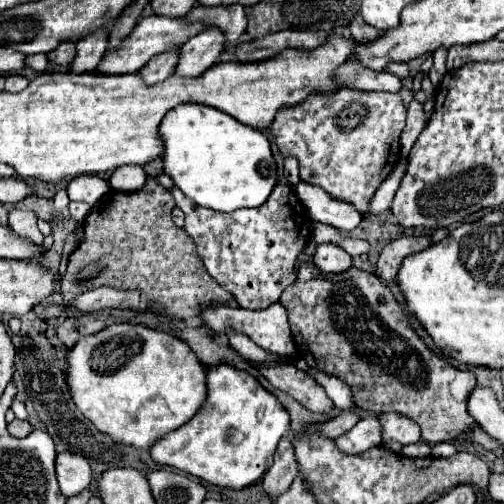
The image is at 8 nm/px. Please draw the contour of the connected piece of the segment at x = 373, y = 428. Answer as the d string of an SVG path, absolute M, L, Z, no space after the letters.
M376 416L362 418L352 430L334 440L338 450L344 454L360 454L380 444L380 424Z

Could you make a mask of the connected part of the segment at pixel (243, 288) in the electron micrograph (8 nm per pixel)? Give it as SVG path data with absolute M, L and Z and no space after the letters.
M278 184L264 206L230 214L200 208L178 188L170 188L170 194L186 216L184 230L192 238L206 272L224 290L232 292L242 308L262 310L272 302L278 302L284 288L296 280L296 258L312 232L312 220L296 198L296 192L290 186Z

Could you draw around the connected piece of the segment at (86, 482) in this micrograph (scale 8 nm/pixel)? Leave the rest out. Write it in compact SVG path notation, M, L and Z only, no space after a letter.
M60 452L56 456L56 478L60 484L60 492L70 498L90 486L92 470L86 458L70 452Z

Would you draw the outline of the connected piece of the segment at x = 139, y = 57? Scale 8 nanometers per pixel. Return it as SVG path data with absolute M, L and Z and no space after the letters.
M146 16L142 18L136 28L132 30L132 34L120 44L120 48L112 50L110 54L106 54L100 62L100 66L96 68L96 72L100 74L134 74L138 72L154 54L162 54L164 50L176 50L180 48L184 42L188 42L190 36L196 36L198 32L202 32L204 28L210 28L210 24L204 22L190 22L186 18L164 18L164 16Z

